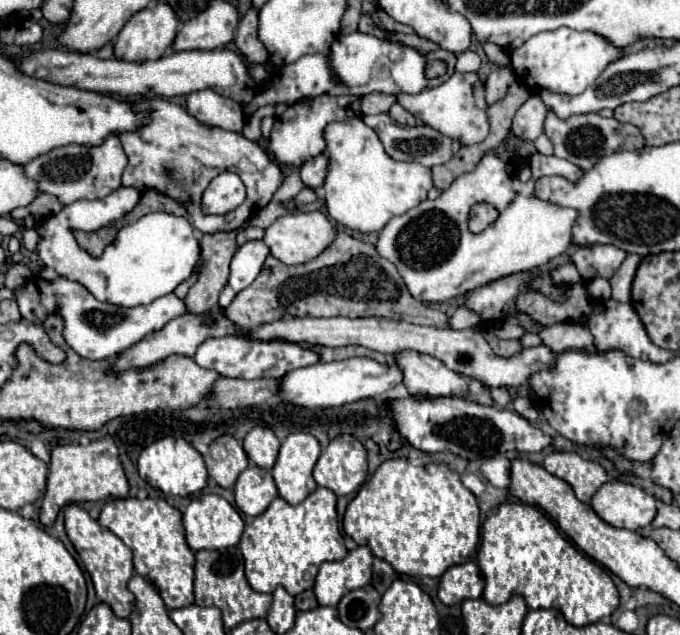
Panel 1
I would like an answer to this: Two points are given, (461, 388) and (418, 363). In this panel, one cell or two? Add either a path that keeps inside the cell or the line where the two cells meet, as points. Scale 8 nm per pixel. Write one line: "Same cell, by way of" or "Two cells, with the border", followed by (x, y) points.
Same cell, by way of (440, 378)

